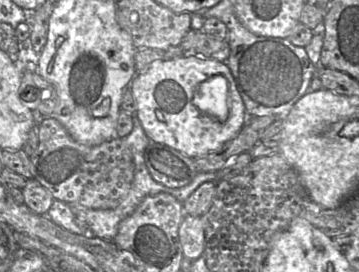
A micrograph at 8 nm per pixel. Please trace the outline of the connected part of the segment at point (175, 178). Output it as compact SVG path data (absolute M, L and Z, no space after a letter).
M152 141L145 151L145 163L152 178L169 188L182 188L199 173L195 159Z

